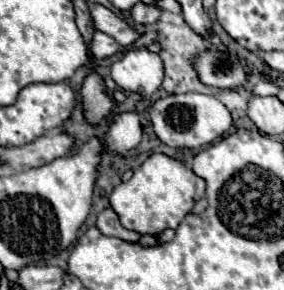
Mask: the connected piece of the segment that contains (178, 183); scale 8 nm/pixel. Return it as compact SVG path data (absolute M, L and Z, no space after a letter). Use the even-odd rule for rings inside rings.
M153 153L127 183L119 183L113 189L109 203L119 215L123 227L141 235L159 235L167 227L177 229L177 225L187 213L191 213L193 205L201 197L205 197L205 181L201 177L197 177L181 161L171 159L163 153Z

